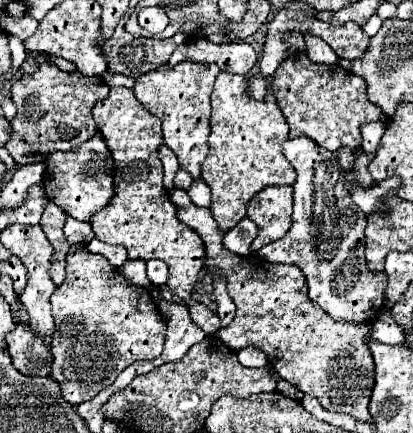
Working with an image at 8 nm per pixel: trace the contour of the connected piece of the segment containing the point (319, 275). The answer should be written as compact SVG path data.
M307 136L283 142L283 154L297 172L293 184L293 222L281 240L263 246L257 254L275 264L299 266L307 278L309 298L333 320L373 322L383 306L387 276L385 272L371 272L365 264L367 216L351 202L335 154Z

